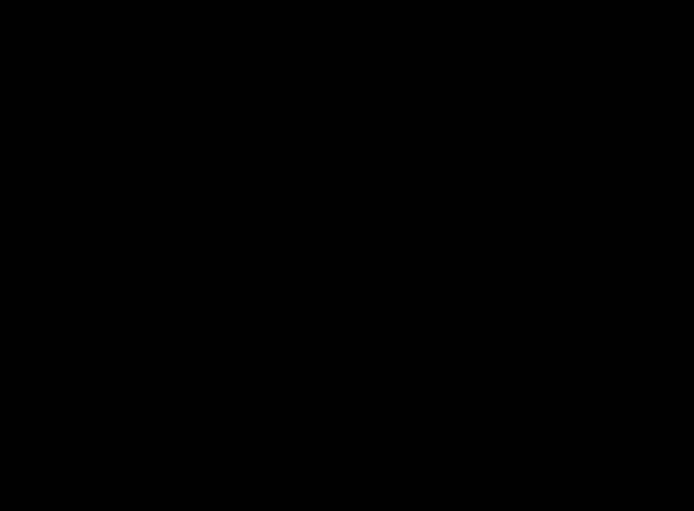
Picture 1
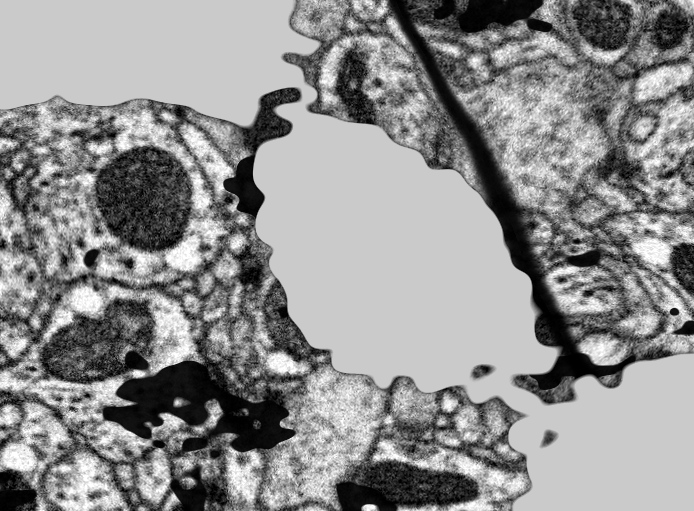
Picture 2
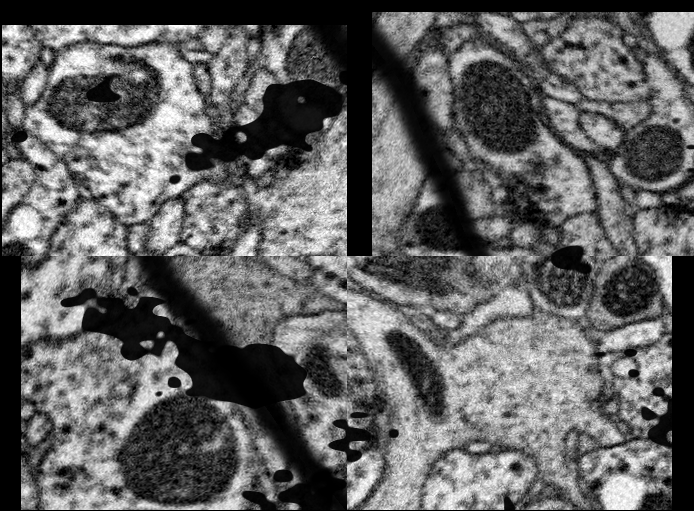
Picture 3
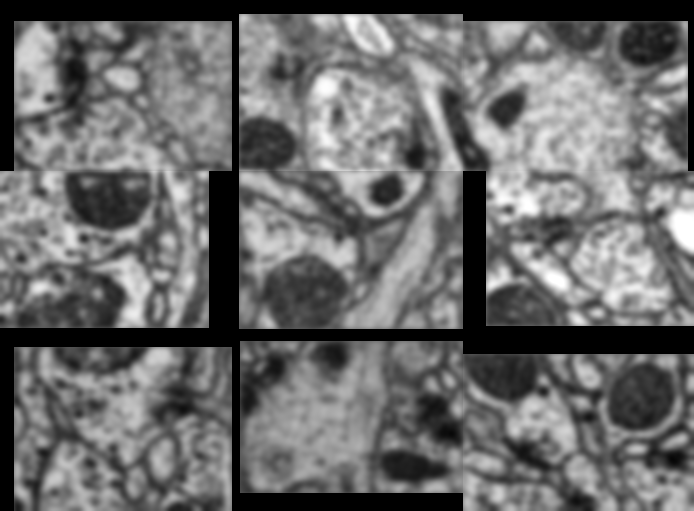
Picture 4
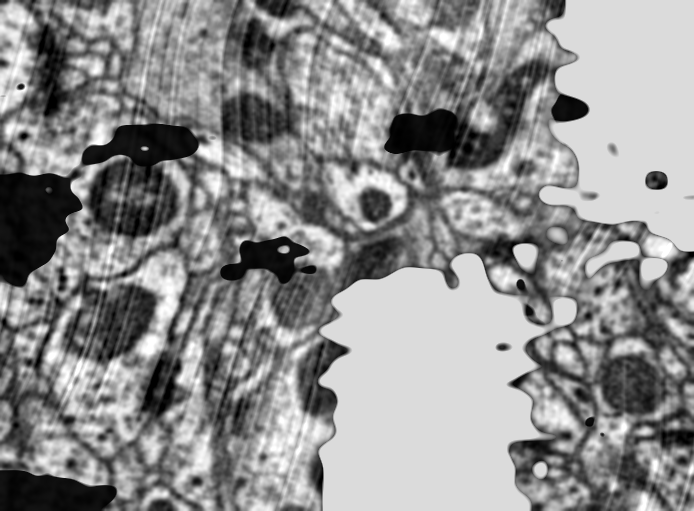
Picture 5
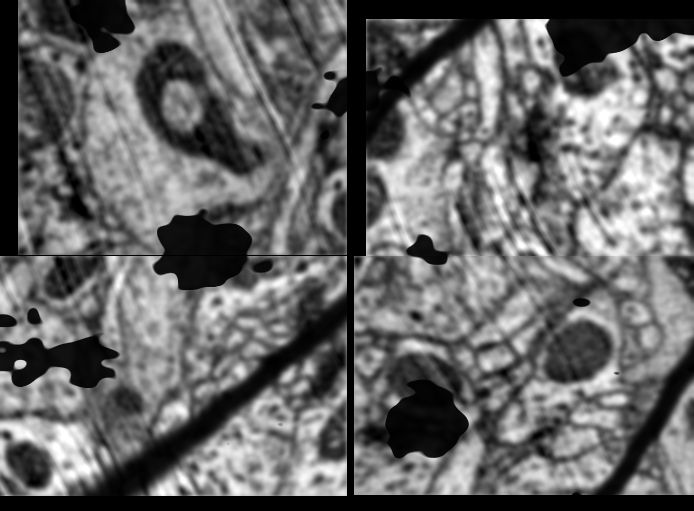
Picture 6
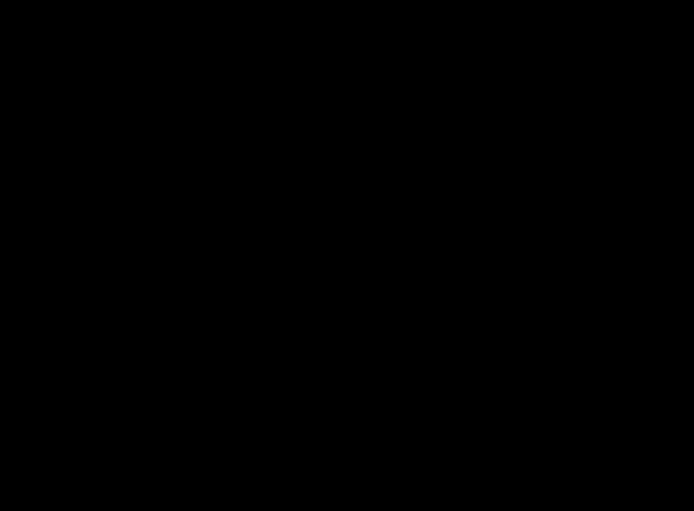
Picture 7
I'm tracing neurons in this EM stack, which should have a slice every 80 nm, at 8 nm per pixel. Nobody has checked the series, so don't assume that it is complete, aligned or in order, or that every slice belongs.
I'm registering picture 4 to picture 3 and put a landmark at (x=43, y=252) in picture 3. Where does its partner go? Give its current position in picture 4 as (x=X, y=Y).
(x=35, y=497)

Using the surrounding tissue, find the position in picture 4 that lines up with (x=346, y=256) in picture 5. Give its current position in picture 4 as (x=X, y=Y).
(x=348, y=250)

